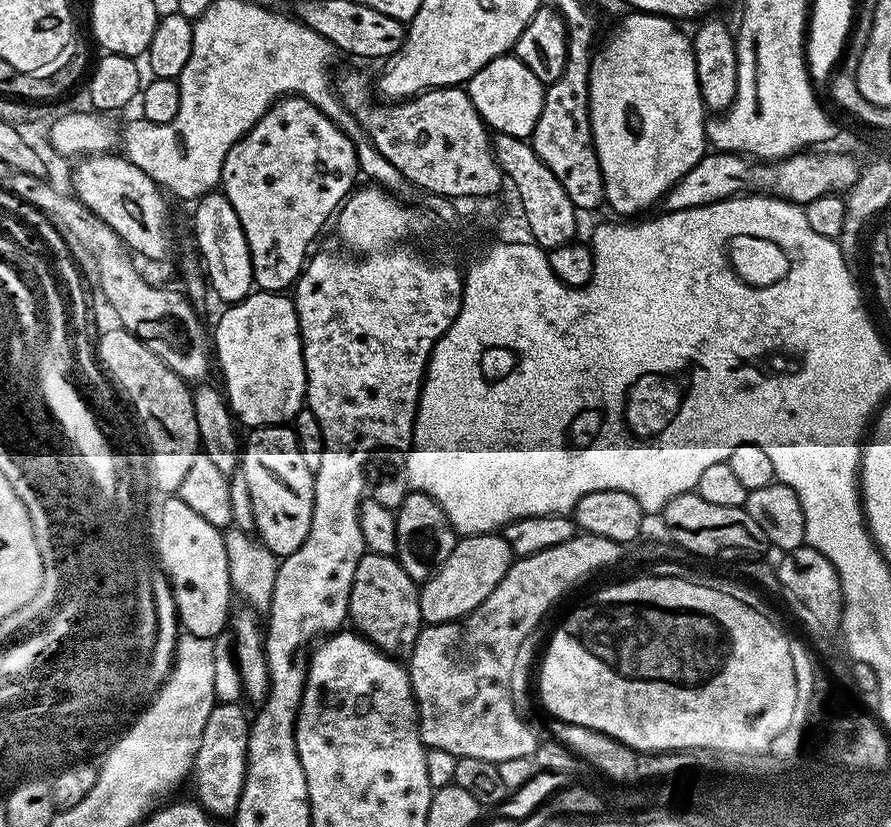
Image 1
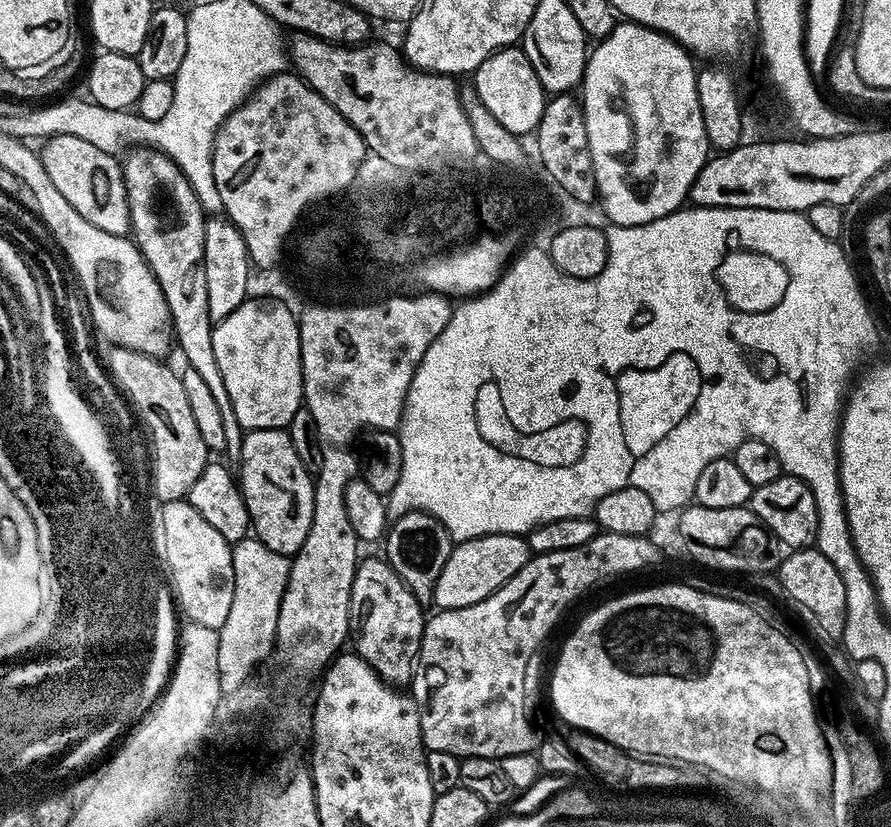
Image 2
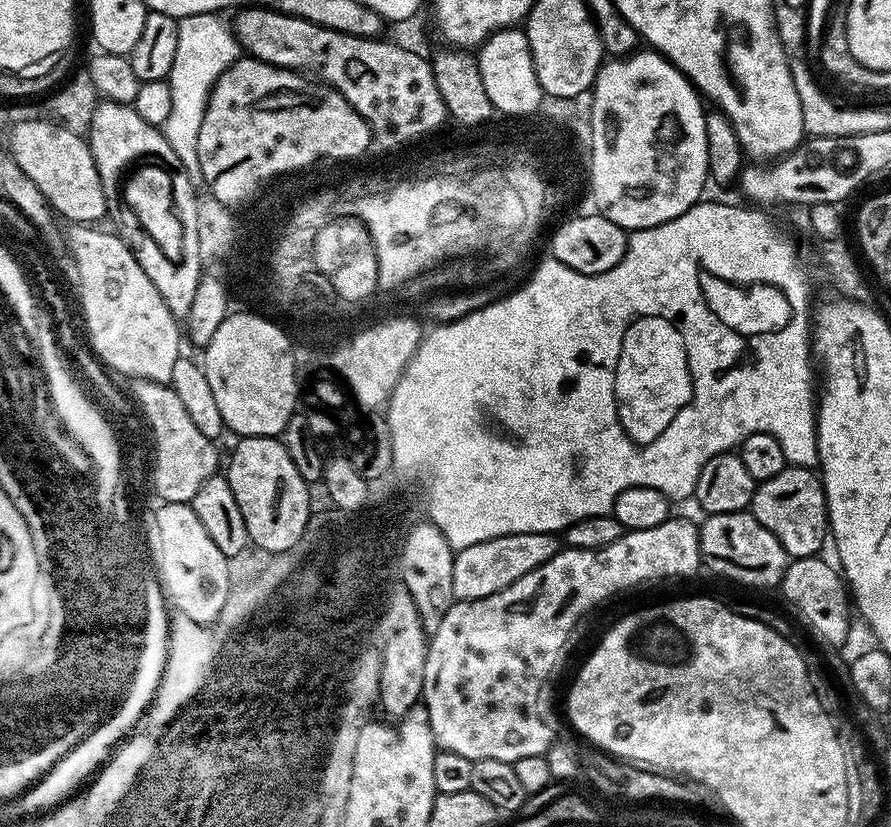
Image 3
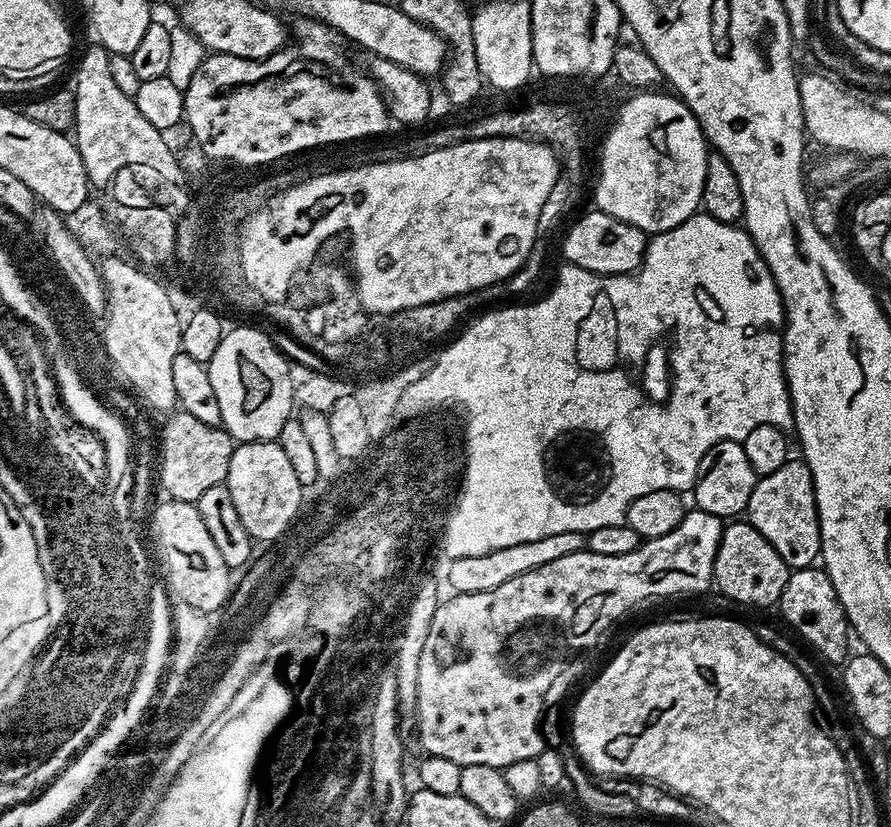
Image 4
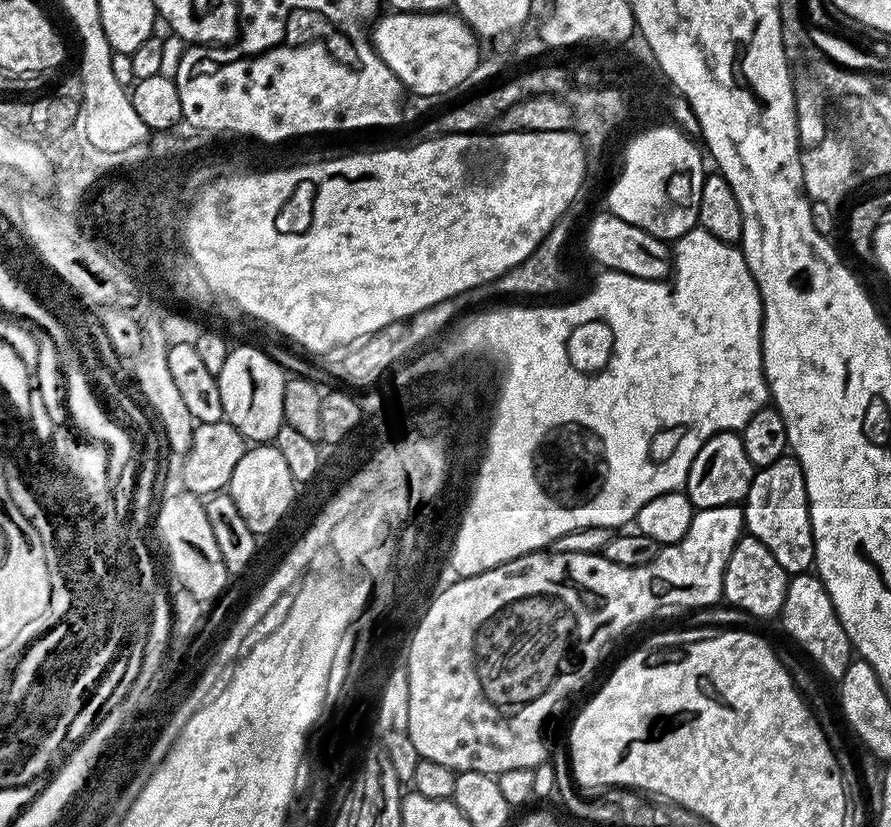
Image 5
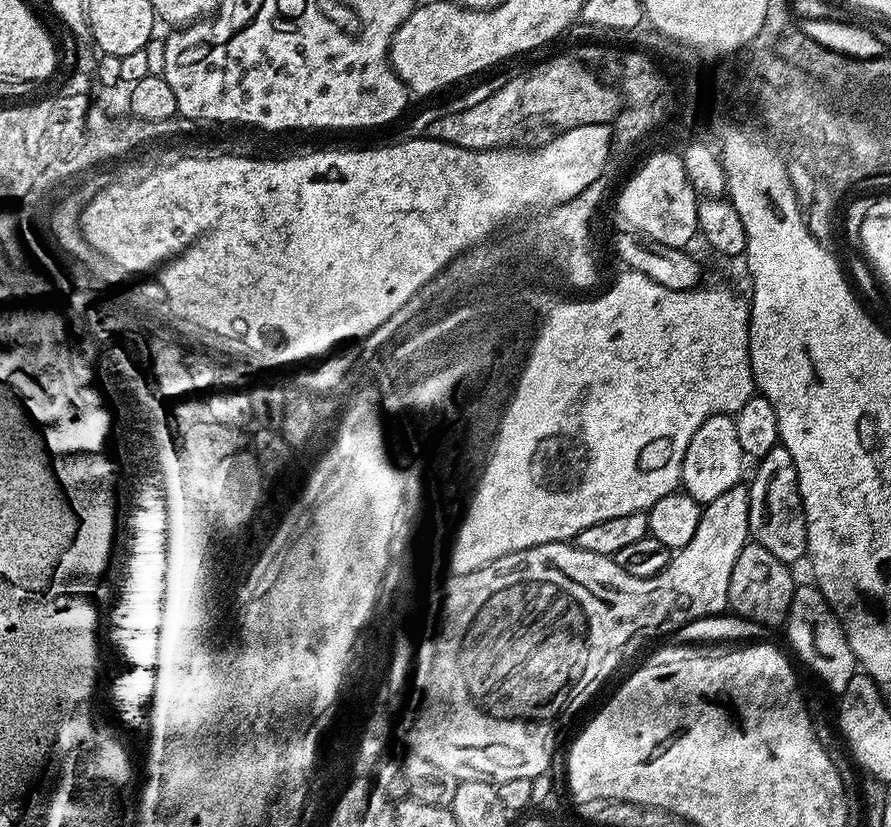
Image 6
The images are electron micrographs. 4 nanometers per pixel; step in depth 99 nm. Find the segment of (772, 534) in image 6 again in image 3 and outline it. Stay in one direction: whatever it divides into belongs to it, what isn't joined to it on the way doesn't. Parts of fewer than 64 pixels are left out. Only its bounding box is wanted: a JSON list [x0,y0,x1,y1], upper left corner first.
[750,466,829,560]

